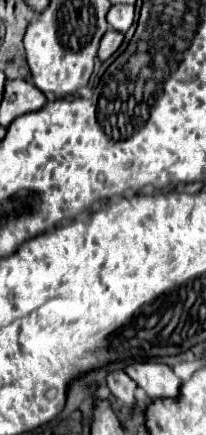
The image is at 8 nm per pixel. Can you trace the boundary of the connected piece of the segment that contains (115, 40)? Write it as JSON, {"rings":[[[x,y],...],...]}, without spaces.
{"rings":[[[110,28],[110,30],[102,36],[102,40],[100,40],[98,58],[100,58],[100,60],[110,58],[110,56],[120,48],[122,40],[124,40],[124,34],[122,34],[122,32],[116,32],[116,30],[112,30],[112,28]]]}

